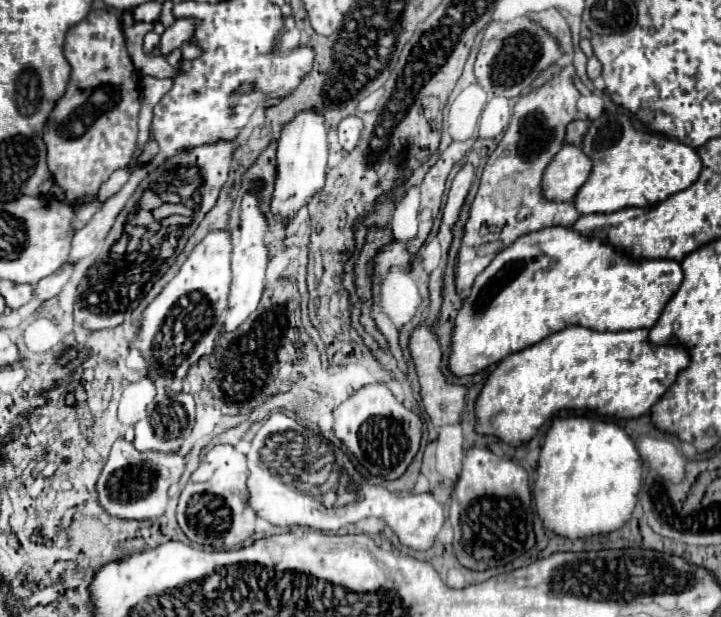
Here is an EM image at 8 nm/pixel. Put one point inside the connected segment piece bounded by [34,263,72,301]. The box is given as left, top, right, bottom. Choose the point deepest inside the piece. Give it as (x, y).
(47, 288)

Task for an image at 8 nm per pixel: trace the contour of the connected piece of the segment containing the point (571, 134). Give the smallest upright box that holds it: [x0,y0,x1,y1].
[566,119,590,145]

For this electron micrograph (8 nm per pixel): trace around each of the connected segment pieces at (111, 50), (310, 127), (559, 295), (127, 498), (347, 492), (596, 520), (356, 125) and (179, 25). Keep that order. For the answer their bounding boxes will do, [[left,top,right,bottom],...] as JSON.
[[44,11,140,205],[272,109,328,219],[448,225,684,377],[98,439,188,519],[248,411,444,551],[534,415,642,539],[336,115,362,151],[160,17,200,53]]

